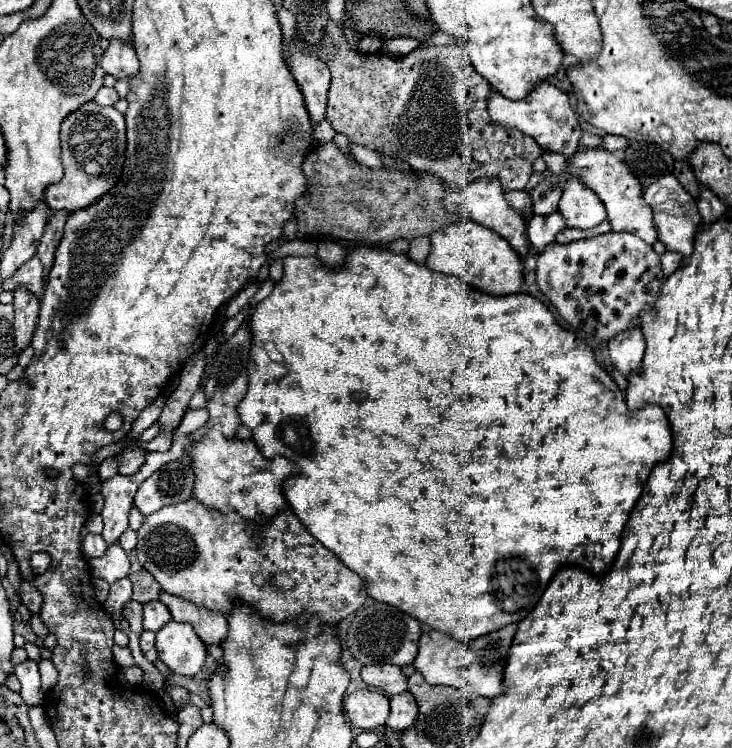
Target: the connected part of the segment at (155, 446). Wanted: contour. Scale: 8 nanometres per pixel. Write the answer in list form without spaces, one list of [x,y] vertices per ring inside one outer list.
[[[160,433],[150,443],[146,443],[146,451],[168,451],[172,445],[172,433]]]

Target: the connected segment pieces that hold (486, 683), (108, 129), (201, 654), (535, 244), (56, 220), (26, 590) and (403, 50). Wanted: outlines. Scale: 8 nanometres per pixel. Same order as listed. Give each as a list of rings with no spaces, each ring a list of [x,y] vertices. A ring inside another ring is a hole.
[[[516,623],[506,625],[504,629],[486,633],[484,637],[474,639],[472,643],[456,641],[440,631],[428,631],[420,637],[418,657],[414,659],[416,671],[420,671],[430,685],[450,685],[464,693],[476,693],[488,699],[494,699],[504,693],[504,669],[508,661],[508,651],[516,633]]]
[[[88,101],[62,121],[60,143],[64,177],[58,181],[58,185],[50,185],[44,191],[44,199],[52,211],[76,211],[88,207],[116,185],[126,149],[126,125],[122,113],[118,113],[114,107],[100,107],[94,101]]]
[[[166,623],[156,633],[156,651],[178,675],[196,675],[206,663],[206,645],[188,623]]]
[[[552,213],[548,217],[540,217],[540,215],[534,215],[528,223],[528,239],[530,239],[530,245],[536,253],[542,253],[550,243],[554,243],[556,235],[566,227],[564,219],[560,217],[560,213]]]
[[[52,213],[48,223],[46,223],[46,231],[40,239],[40,245],[38,245],[38,257],[44,265],[44,275],[48,277],[48,271],[52,267],[52,261],[54,261],[54,251],[62,239],[62,233],[64,233],[64,223],[66,223],[66,217],[68,213]]]
[[[22,581],[22,595],[20,595],[20,599],[34,613],[38,613],[40,607],[42,607],[40,593],[36,589],[32,589],[32,583],[28,583],[28,581]]]
[[[396,37],[396,39],[390,39],[388,43],[384,43],[382,51],[384,51],[386,55],[390,55],[390,57],[404,57],[404,55],[408,55],[410,51],[414,51],[418,45],[420,45],[420,43],[418,43],[416,39]]]

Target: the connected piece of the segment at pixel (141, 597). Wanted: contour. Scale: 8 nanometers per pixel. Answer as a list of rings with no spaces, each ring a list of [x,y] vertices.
[[[146,569],[132,573],[130,581],[134,585],[134,593],[132,593],[134,601],[148,603],[148,601],[154,601],[154,599],[160,597],[160,585]]]

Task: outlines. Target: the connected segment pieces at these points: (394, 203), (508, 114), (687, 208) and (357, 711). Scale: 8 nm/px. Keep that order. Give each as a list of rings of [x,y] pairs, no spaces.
[[[318,143],[312,153],[308,153],[304,165],[304,175],[308,179],[308,191],[298,199],[296,203],[296,221],[298,231],[296,239],[302,237],[334,237],[350,243],[364,243],[364,245],[390,245],[392,241],[404,237],[414,239],[420,235],[430,235],[438,229],[444,229],[450,223],[472,219],[496,233],[500,233],[520,255],[528,253],[528,241],[524,237],[526,233],[526,221],[520,213],[516,213],[504,199],[504,191],[498,179],[480,177],[468,185],[464,185],[460,191],[448,191],[446,183],[440,181],[436,175],[422,173],[422,171],[394,171],[394,169],[370,169],[362,163],[358,163],[354,157],[346,155],[336,147],[336,143]]]
[[[546,81],[536,85],[536,89],[520,101],[506,99],[504,95],[500,95],[492,89],[488,95],[488,113],[490,113],[490,119],[494,125],[506,127],[506,129],[518,129],[524,135],[534,137],[544,151],[556,151],[556,153],[562,153],[568,157],[578,147],[578,139],[580,139],[582,129],[578,125],[576,111],[572,109],[568,95]]]
[[[664,175],[658,181],[654,181],[652,185],[642,189],[642,197],[644,203],[652,207],[654,211],[654,227],[658,233],[658,239],[666,245],[668,251],[676,251],[682,253],[684,257],[688,257],[694,249],[694,235],[698,225],[702,225],[702,217],[696,209],[694,199],[690,197],[690,193],[680,185],[680,181],[674,175]]]
[[[360,689],[344,699],[344,709],[356,727],[372,731],[386,723],[390,715],[390,701],[384,693],[374,689]]]

